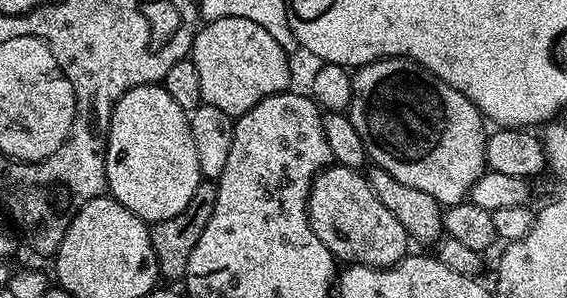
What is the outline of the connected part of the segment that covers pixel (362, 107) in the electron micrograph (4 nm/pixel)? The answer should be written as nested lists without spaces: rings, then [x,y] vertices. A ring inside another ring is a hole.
[[[379,58],[375,62],[367,62],[354,71],[351,83],[353,84],[353,100],[351,101],[349,117],[353,128],[357,128],[357,136],[361,136],[361,140],[365,144],[368,159],[374,165],[380,166],[387,175],[396,178],[401,184],[421,188],[421,192],[429,192],[443,204],[460,203],[470,195],[472,184],[485,172],[488,131],[483,130],[483,125],[485,125],[483,115],[479,113],[479,109],[464,94],[457,92],[457,88],[445,84],[445,80],[441,80],[435,74],[430,74],[424,66],[411,61],[410,58]]]

